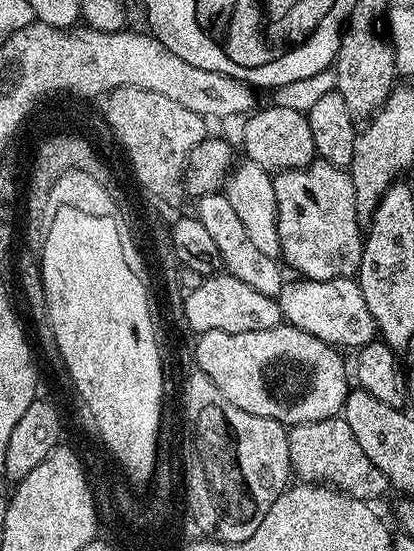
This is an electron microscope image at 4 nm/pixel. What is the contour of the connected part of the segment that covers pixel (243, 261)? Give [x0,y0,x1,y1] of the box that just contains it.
[195,191,283,297]

